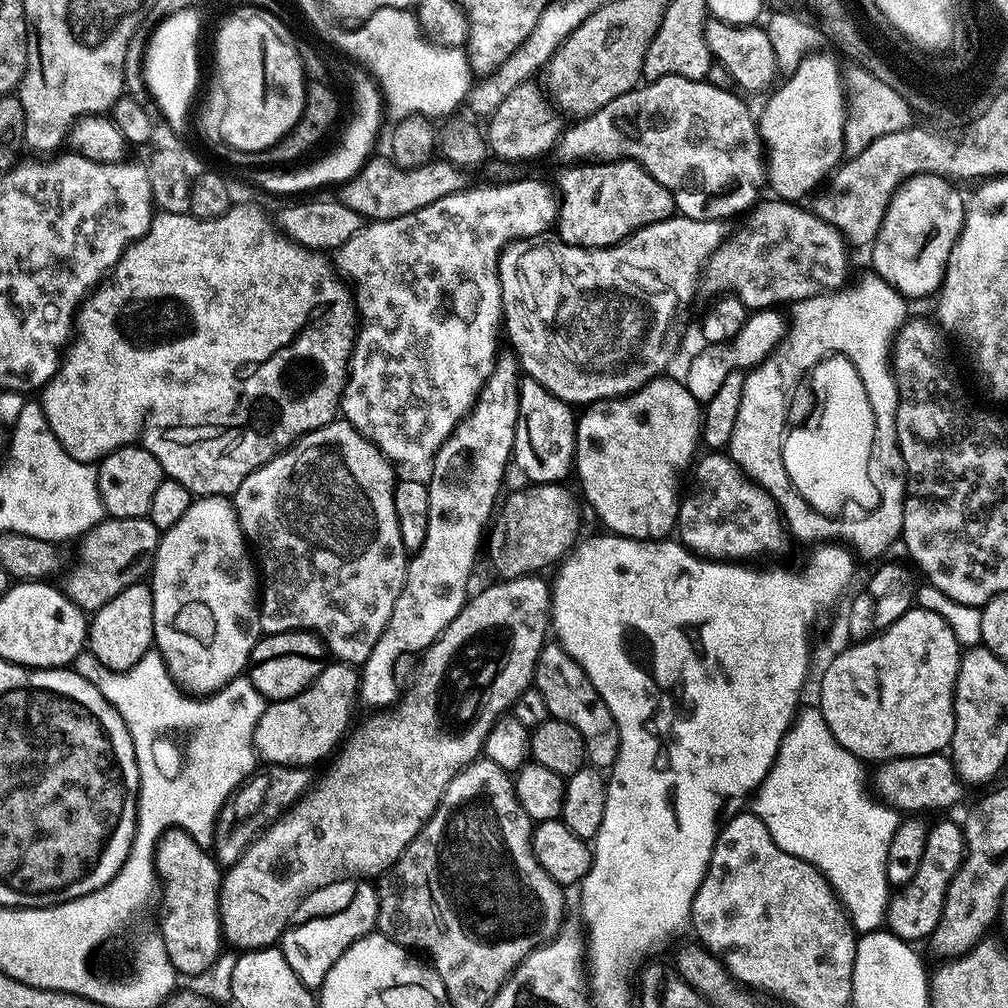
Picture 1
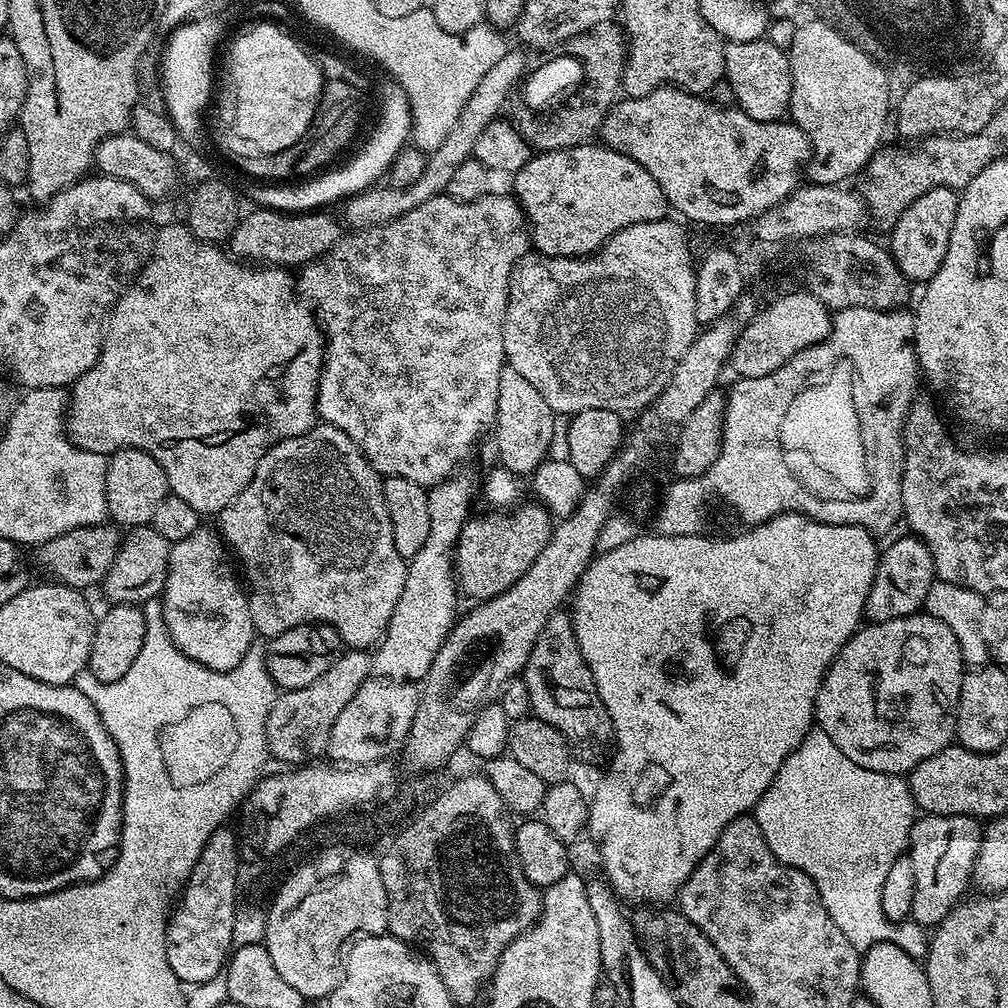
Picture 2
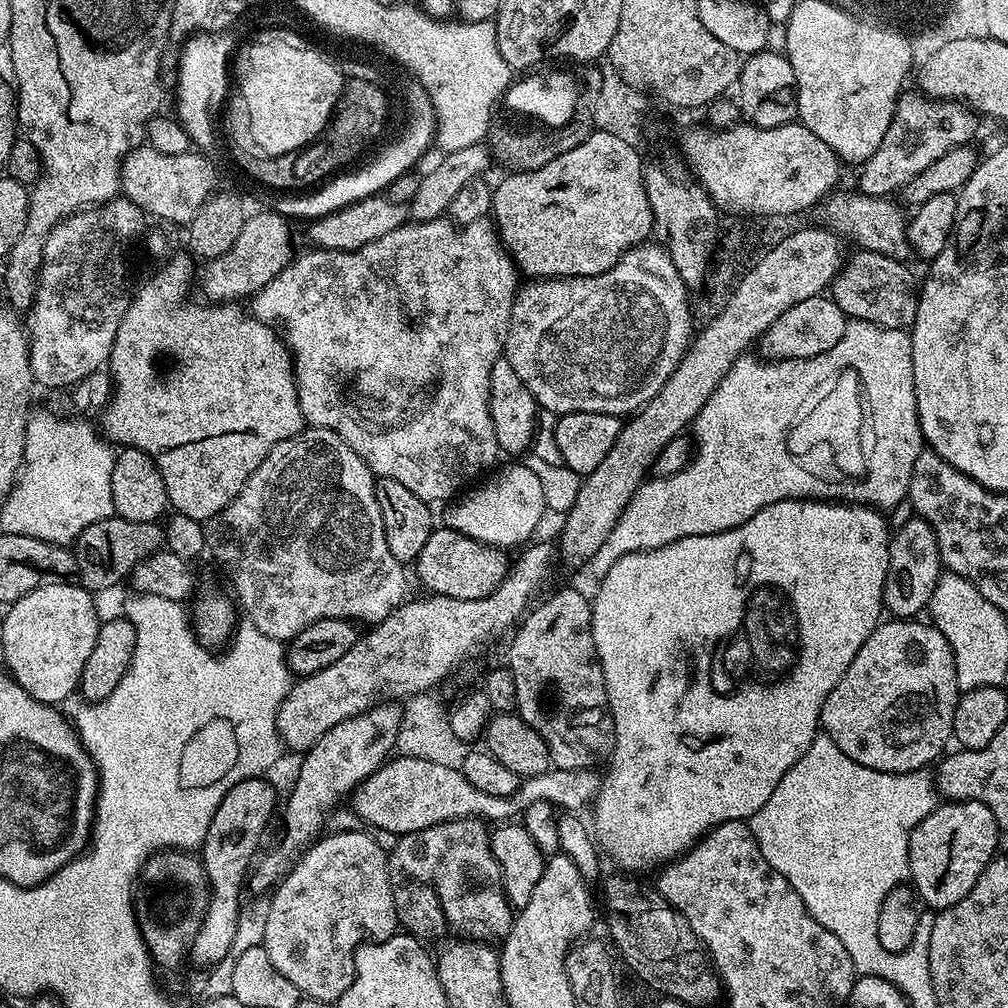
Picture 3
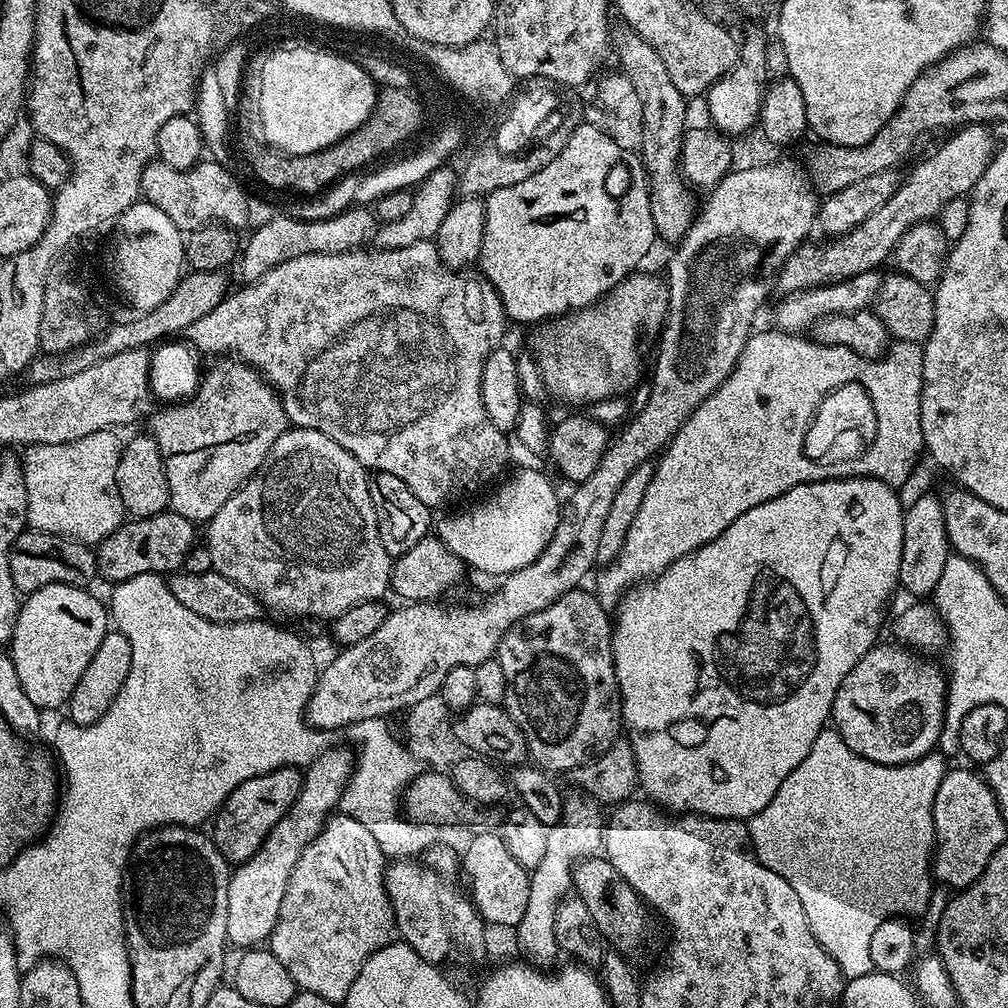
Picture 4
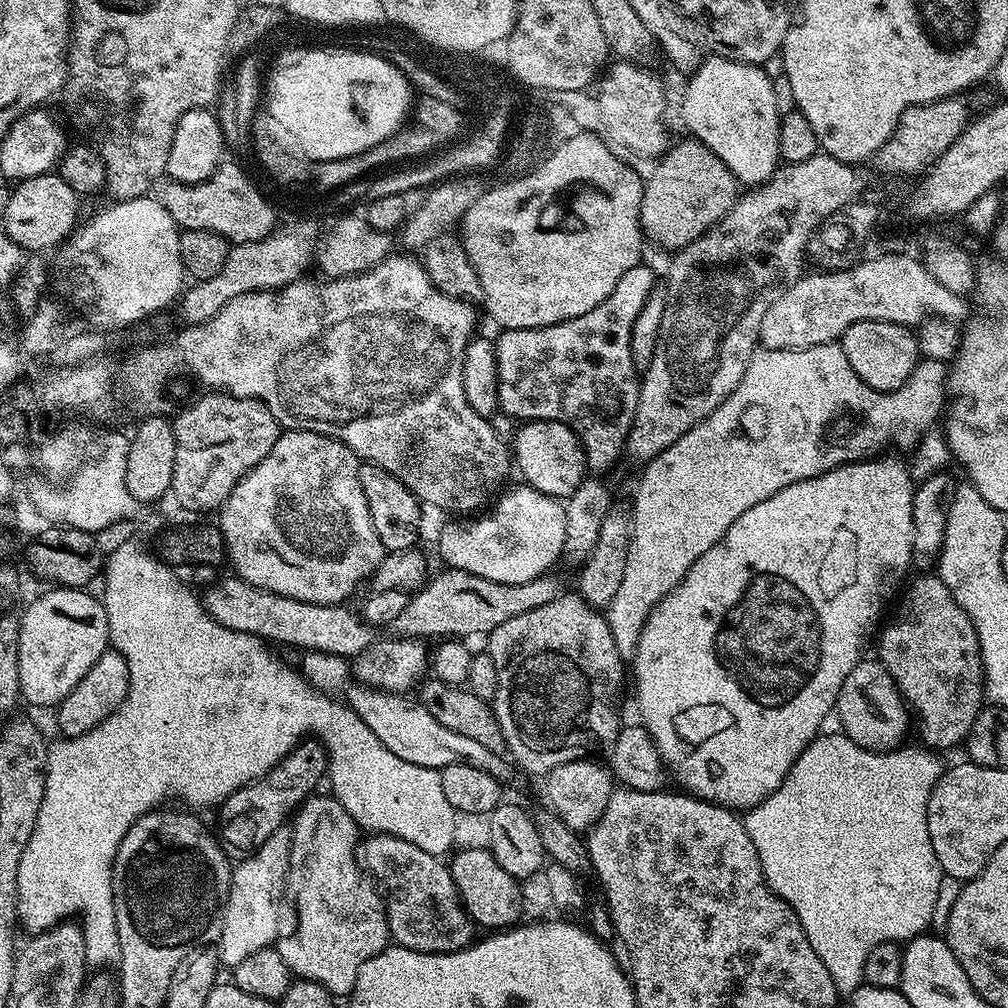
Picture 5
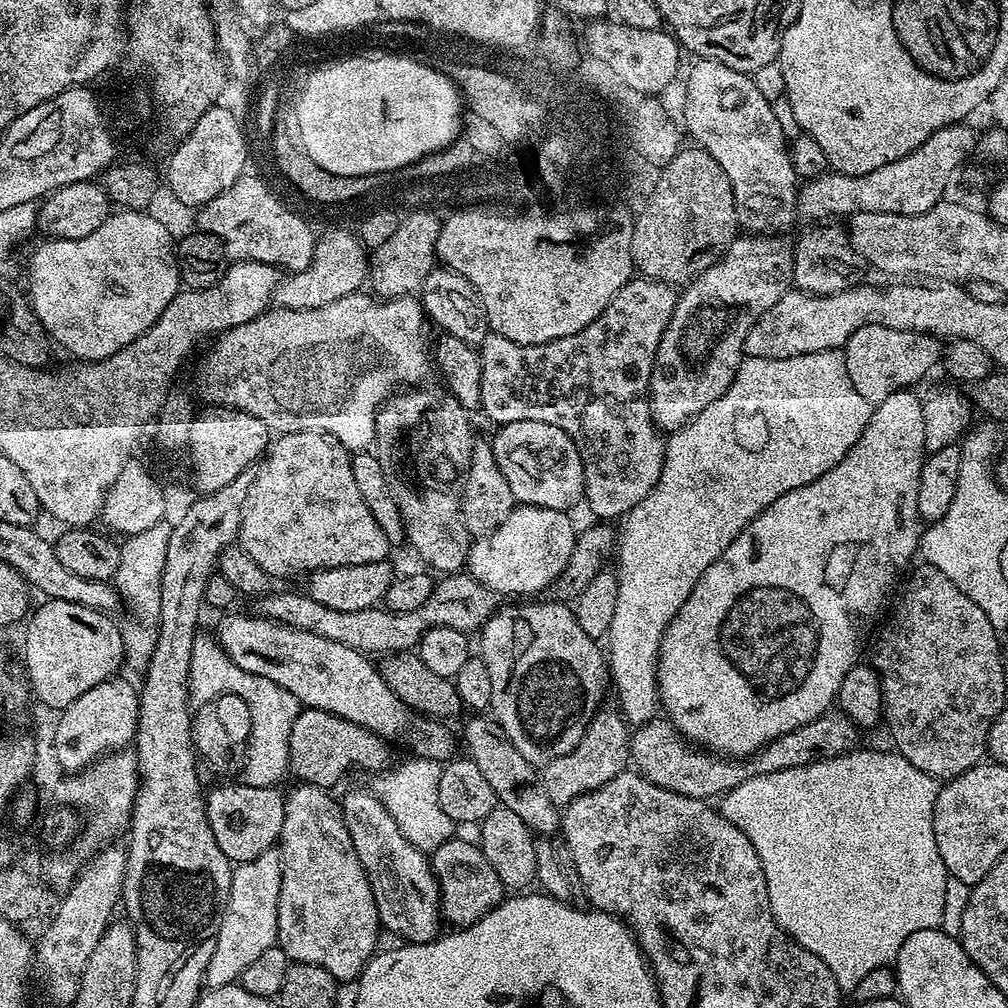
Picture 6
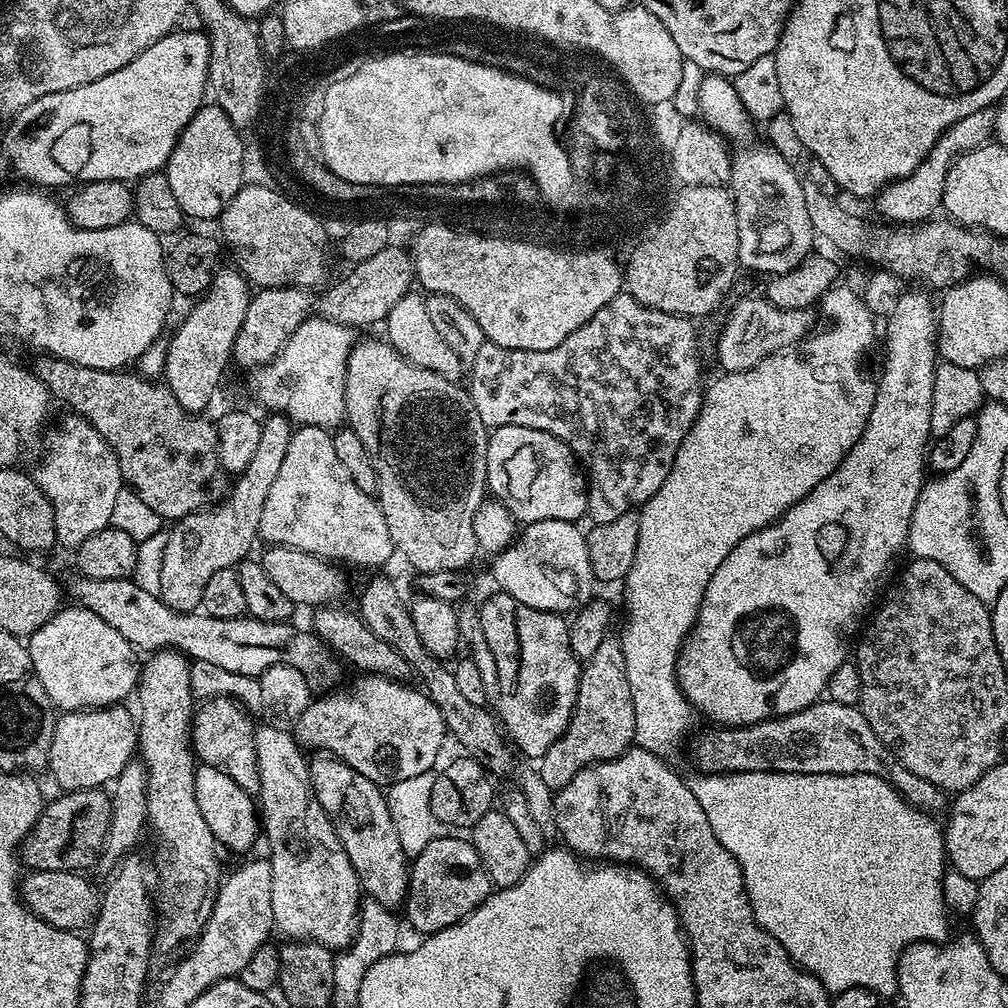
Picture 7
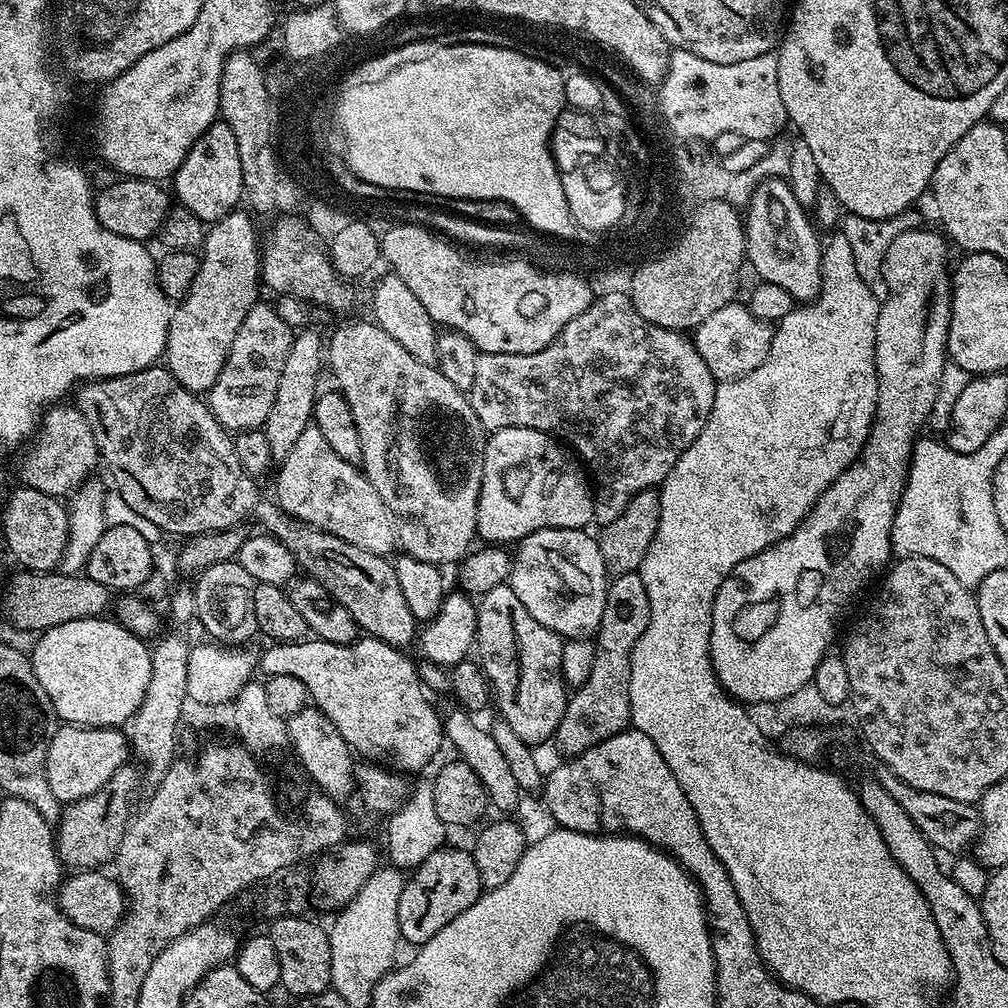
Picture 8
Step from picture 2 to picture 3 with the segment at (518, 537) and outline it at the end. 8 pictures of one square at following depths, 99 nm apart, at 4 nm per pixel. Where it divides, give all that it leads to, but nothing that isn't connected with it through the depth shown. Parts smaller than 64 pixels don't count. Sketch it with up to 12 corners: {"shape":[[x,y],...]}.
{"shape":[[447,526],[414,561],[429,593],[486,598],[509,553]]}

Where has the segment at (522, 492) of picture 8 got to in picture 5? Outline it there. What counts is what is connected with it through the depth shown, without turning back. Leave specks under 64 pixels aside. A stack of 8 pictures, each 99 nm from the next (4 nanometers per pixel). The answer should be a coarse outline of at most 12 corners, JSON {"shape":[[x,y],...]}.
{"shape":[[553,420],[519,425],[510,452],[523,483],[567,498],[584,450]]}

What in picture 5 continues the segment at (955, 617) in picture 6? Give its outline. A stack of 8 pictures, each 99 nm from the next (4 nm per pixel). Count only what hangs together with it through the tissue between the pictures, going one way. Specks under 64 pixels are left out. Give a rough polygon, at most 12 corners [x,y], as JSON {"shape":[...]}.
{"shape":[[936,574],[883,625],[878,659],[925,749],[967,741],[982,645]]}

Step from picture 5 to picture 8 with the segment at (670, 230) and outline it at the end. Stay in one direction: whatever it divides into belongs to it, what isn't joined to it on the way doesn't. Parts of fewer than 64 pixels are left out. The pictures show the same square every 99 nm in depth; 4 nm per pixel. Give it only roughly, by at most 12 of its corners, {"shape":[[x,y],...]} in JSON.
{"shape":[[730,203],[697,213],[672,256],[640,270],[634,308],[694,330],[737,296],[747,255]]}

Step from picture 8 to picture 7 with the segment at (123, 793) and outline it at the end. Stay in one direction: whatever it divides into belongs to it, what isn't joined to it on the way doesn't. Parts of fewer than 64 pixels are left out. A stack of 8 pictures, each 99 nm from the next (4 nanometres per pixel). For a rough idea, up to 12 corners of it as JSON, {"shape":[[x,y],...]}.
{"shape":[[103,789],[45,805],[20,847],[30,870],[79,871],[109,830]]}

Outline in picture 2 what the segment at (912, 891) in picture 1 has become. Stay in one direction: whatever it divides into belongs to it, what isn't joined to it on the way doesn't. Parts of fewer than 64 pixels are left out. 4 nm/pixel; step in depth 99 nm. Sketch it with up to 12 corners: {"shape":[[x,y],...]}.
{"shape":[[921,815],[908,835],[911,919],[935,929],[965,899],[974,816]]}

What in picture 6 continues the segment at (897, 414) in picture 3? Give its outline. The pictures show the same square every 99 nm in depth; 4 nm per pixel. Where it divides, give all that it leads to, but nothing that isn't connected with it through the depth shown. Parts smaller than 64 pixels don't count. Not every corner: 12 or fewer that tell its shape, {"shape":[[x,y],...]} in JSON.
{"shape":[[843,351],[749,356],[623,517],[606,637],[629,725],[662,634],[872,408]]}

